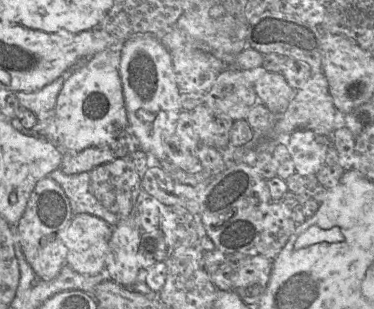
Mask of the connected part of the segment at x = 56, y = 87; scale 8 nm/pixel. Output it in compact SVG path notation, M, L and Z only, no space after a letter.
M78 59L77 62L65 71L59 78L35 92L17 92L16 97L21 108L32 111L36 116L45 116L54 112L56 100L64 81L76 70L87 63L88 59Z

